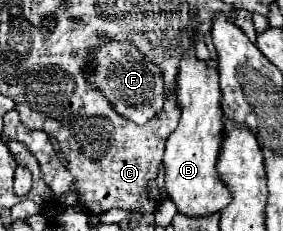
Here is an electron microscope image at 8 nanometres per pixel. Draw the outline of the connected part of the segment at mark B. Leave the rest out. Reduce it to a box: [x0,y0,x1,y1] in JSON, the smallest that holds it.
[165,31,231,215]

